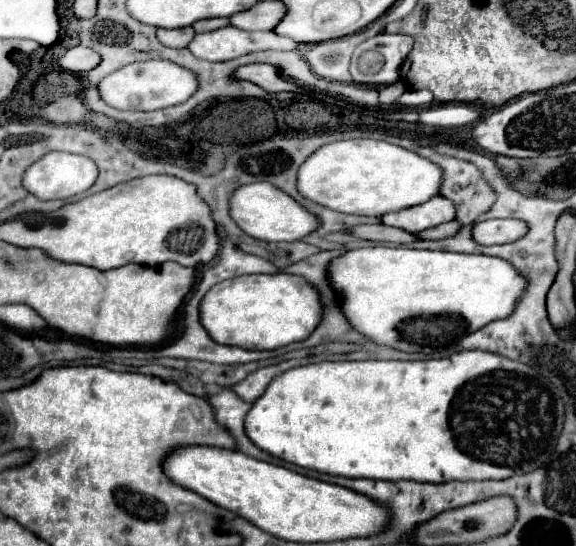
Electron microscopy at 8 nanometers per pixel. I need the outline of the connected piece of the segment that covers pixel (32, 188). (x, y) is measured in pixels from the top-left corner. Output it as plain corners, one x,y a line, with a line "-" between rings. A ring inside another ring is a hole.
46,153
38,161
34,161
22,179
22,185
26,187
28,193
32,193
38,199
66,199
78,193
84,193
88,187
94,185
98,177
98,167
92,159
84,155
74,155
74,153

